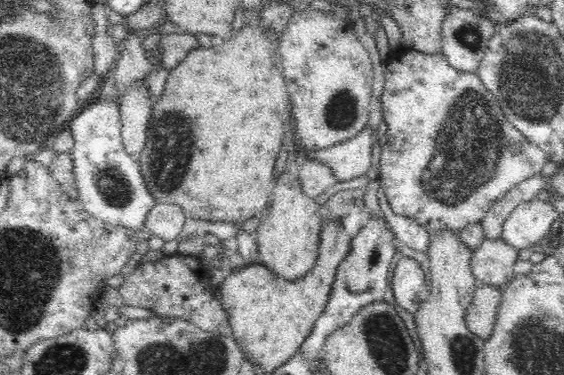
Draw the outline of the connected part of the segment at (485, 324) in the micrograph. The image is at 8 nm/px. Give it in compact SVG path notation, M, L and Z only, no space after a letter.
M494 285L478 286L472 303L466 309L466 325L478 338L487 340L495 327L502 288Z

